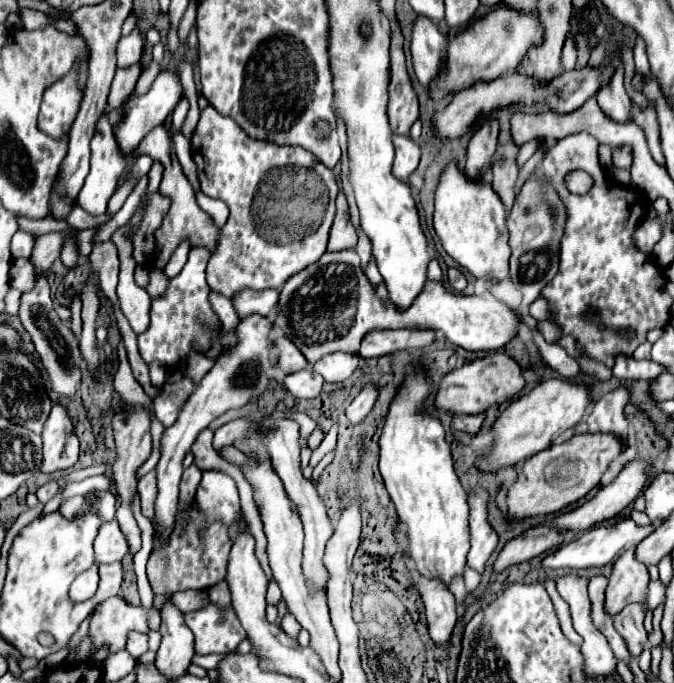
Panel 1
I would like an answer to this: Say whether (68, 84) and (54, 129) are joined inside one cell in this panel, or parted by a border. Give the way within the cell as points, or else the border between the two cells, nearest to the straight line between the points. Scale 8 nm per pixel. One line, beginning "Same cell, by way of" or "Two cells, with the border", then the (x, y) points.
Same cell, by way of (54, 127)

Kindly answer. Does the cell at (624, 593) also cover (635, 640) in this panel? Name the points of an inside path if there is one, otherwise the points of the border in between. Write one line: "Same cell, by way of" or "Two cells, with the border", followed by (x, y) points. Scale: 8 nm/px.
Two cells, with the border (612, 617), (616, 616), (616, 613), (619, 613), (624, 607), (626, 607), (626, 605), (632, 603), (639, 603), (640, 605), (643, 605), (645, 612)

